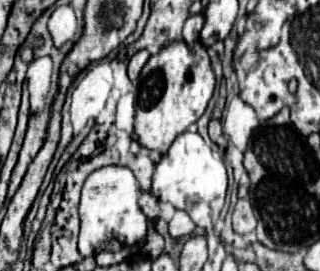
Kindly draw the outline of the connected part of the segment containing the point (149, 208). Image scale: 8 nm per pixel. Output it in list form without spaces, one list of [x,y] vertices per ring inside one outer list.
[[[141,193],[141,197],[139,197],[139,207],[143,209],[143,213],[145,213],[145,217],[149,219],[149,221],[159,221],[159,217],[161,217],[161,209],[159,209],[159,201],[151,195],[151,193]]]

